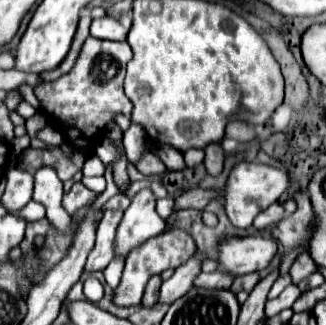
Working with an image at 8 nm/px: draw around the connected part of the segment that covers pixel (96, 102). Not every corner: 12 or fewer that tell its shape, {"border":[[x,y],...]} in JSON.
{"border":[[90,36],[74,68],[38,84],[40,112],[72,146],[18,166],[80,172],[106,126],[130,116],[128,42]]}

